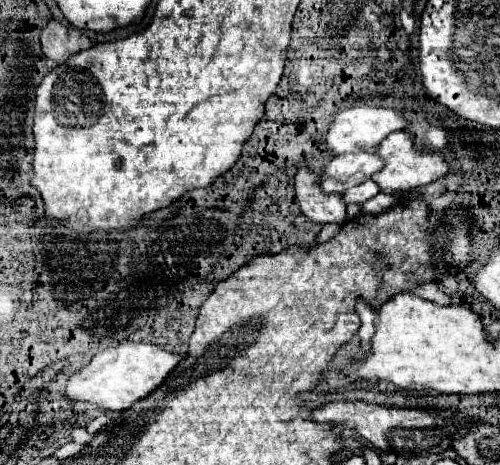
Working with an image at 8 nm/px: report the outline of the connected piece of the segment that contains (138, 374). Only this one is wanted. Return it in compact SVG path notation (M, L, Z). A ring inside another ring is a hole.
M124 343L114 349L106 349L90 361L84 369L74 373L66 385L66 397L72 401L90 401L102 409L126 411L136 401L156 391L170 371L182 361L180 355L168 353L158 345L150 343Z

